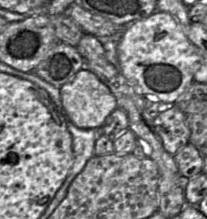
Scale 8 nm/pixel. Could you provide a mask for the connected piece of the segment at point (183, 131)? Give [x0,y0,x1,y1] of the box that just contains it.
[154,106,190,155]

